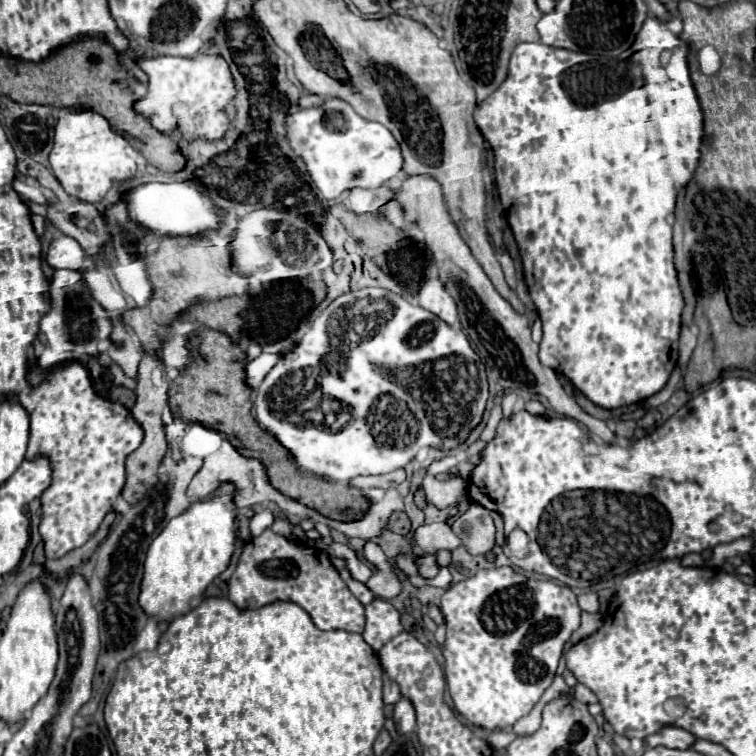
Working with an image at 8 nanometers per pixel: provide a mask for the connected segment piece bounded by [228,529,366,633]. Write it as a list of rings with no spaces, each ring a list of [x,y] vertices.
[[[266,529],[244,545],[236,571],[228,581],[228,599],[238,609],[260,609],[276,601],[296,603],[322,631],[344,629],[362,633],[366,621],[364,605],[344,585],[326,551],[298,545],[272,529]]]

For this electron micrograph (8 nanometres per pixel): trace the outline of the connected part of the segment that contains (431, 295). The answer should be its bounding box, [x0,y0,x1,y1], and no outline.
[420,279,458,325]

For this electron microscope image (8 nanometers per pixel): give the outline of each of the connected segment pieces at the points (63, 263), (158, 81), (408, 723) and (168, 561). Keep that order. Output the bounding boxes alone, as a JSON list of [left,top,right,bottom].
[[48,235,84,269],[136,55,236,139],[394,697,416,733],[140,481,240,621]]

